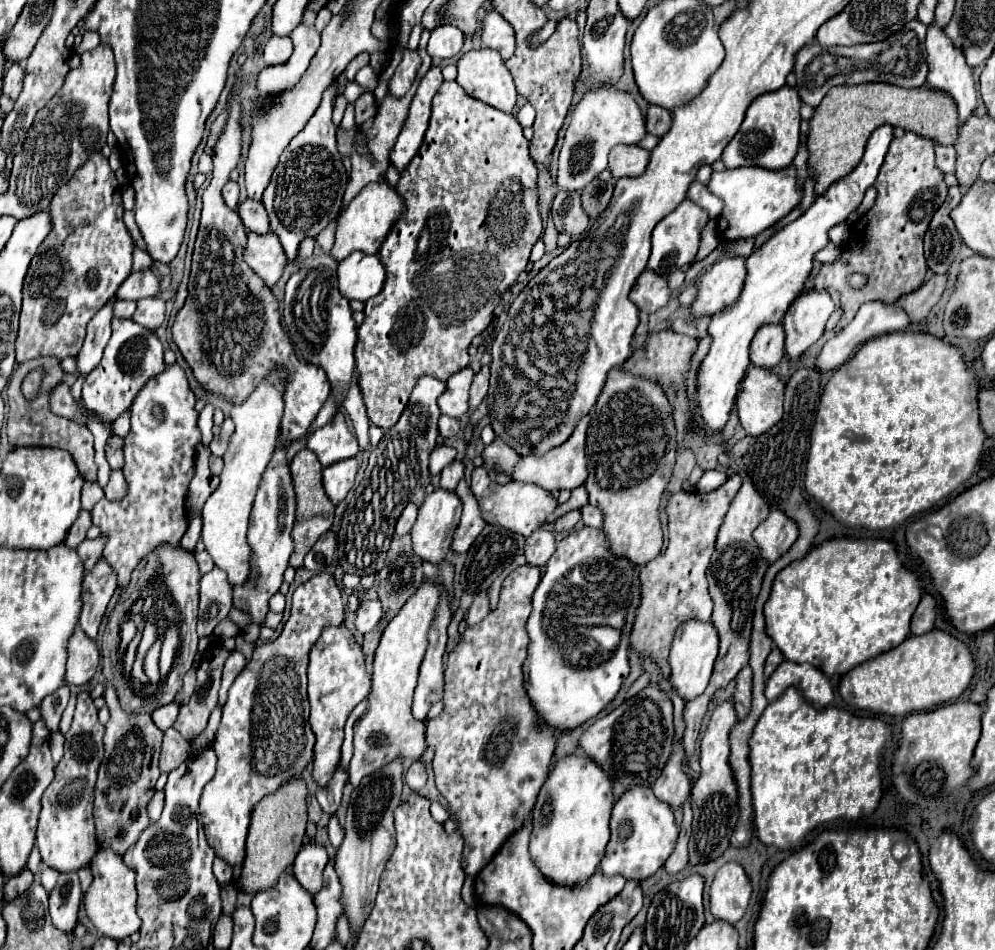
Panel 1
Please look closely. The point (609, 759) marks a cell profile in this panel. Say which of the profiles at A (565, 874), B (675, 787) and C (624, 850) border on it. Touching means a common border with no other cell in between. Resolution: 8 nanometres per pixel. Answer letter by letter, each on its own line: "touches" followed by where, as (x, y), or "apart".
A: touches (596, 764)
B: touches (665, 764)
C: touches (639, 785)

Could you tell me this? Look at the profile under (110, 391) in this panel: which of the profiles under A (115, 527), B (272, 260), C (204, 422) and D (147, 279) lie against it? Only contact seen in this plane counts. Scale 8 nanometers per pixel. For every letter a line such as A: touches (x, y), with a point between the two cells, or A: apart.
A: touches (145, 385)
B: apart
C: apart
D: apart

